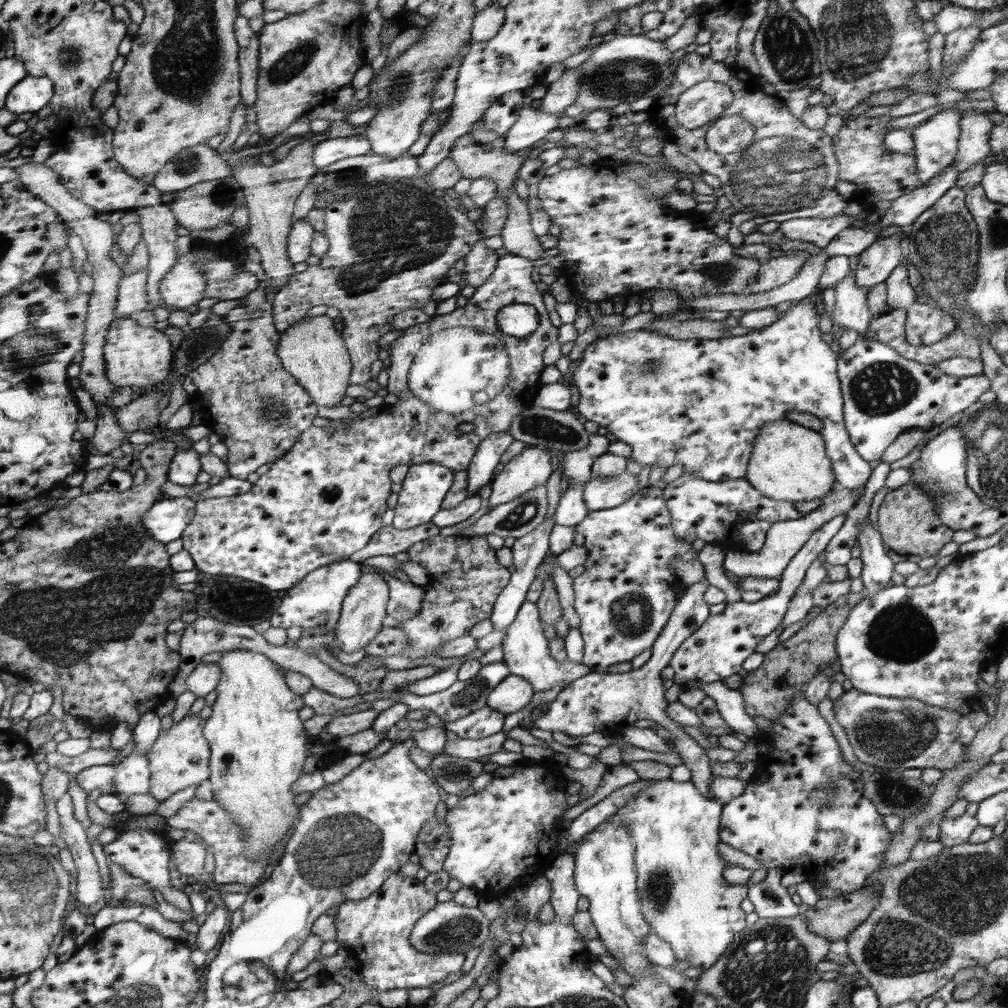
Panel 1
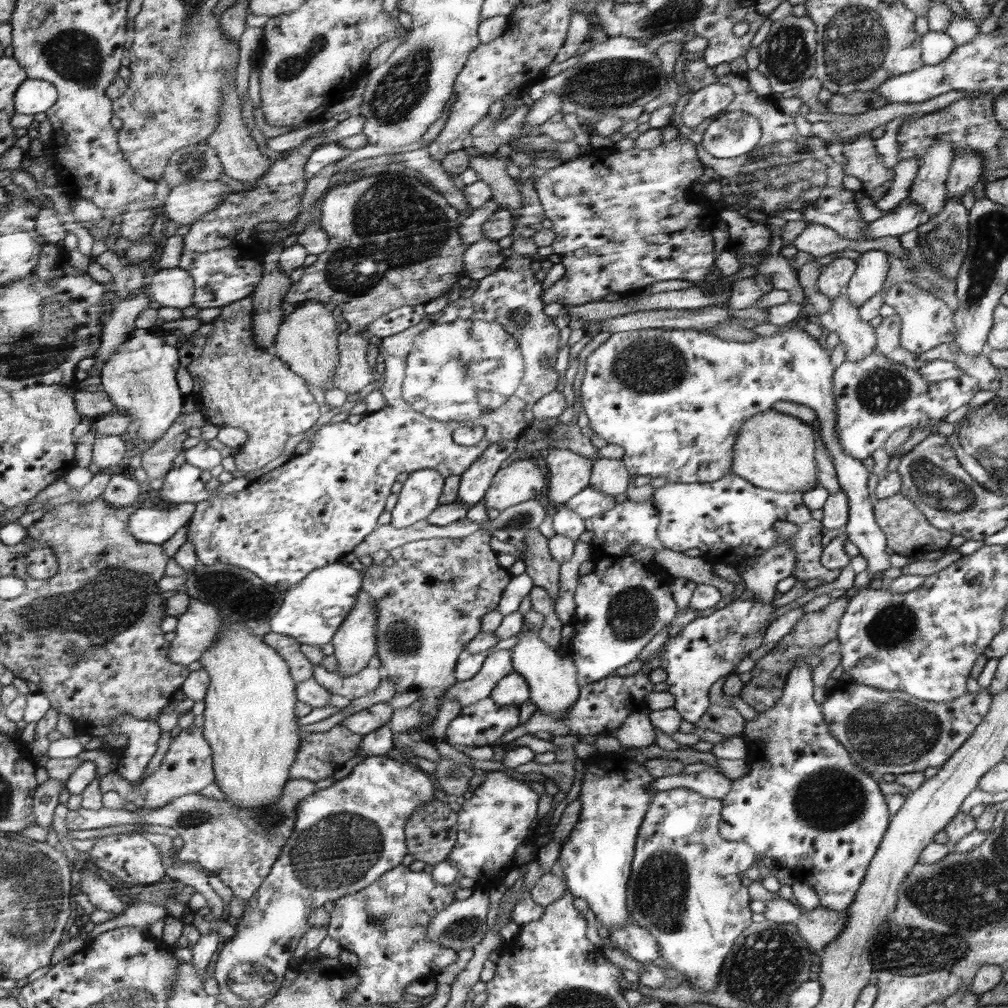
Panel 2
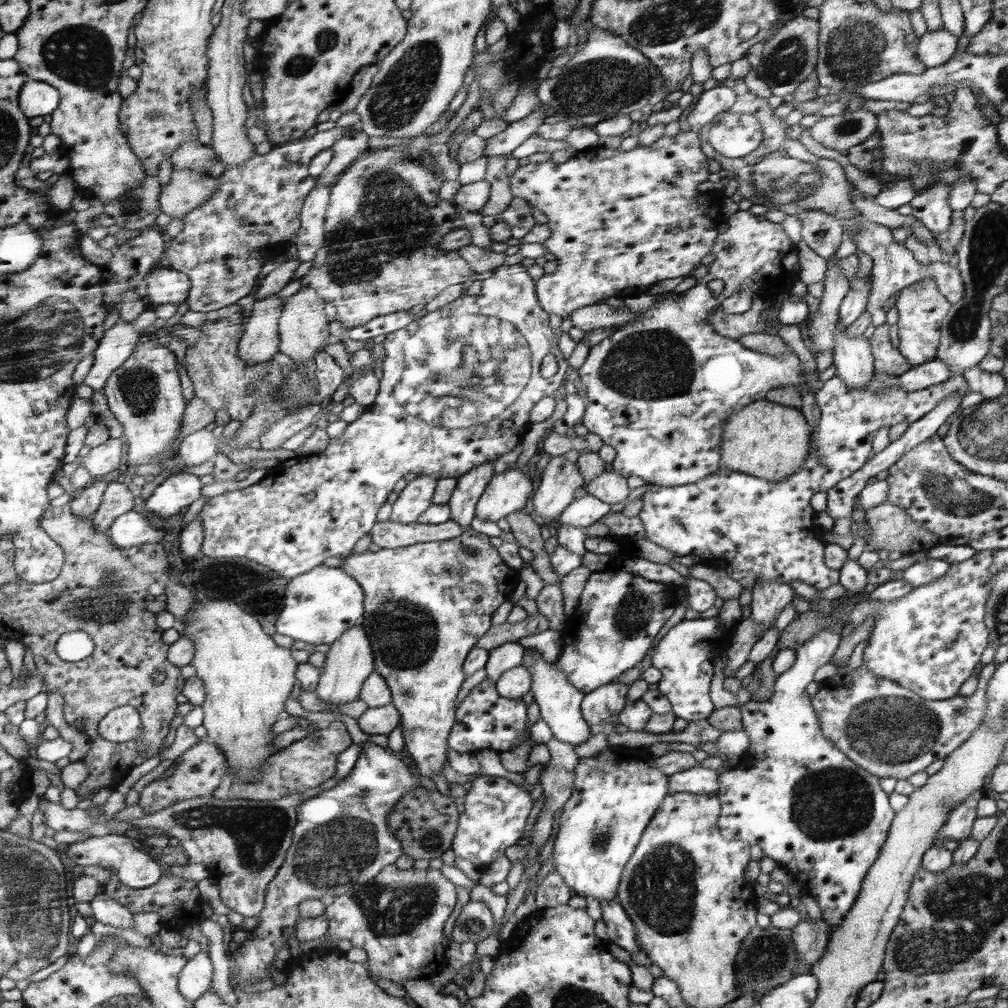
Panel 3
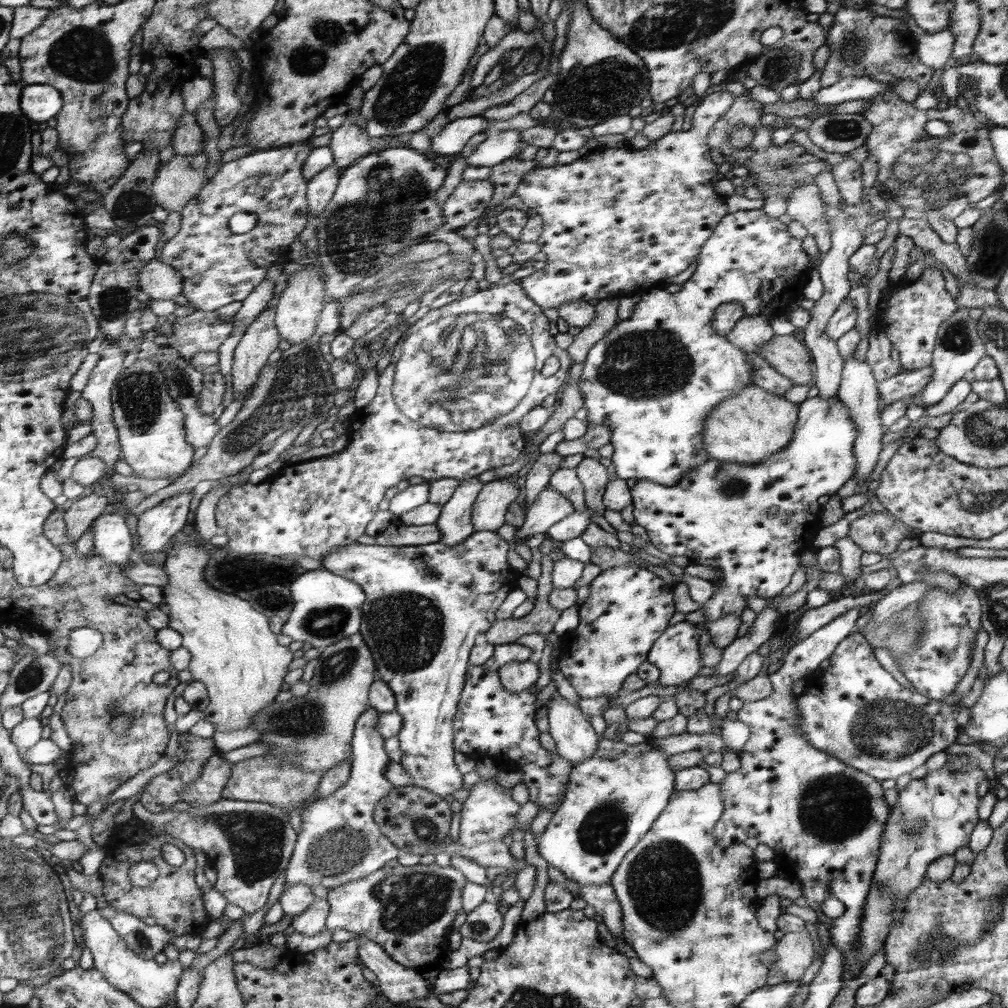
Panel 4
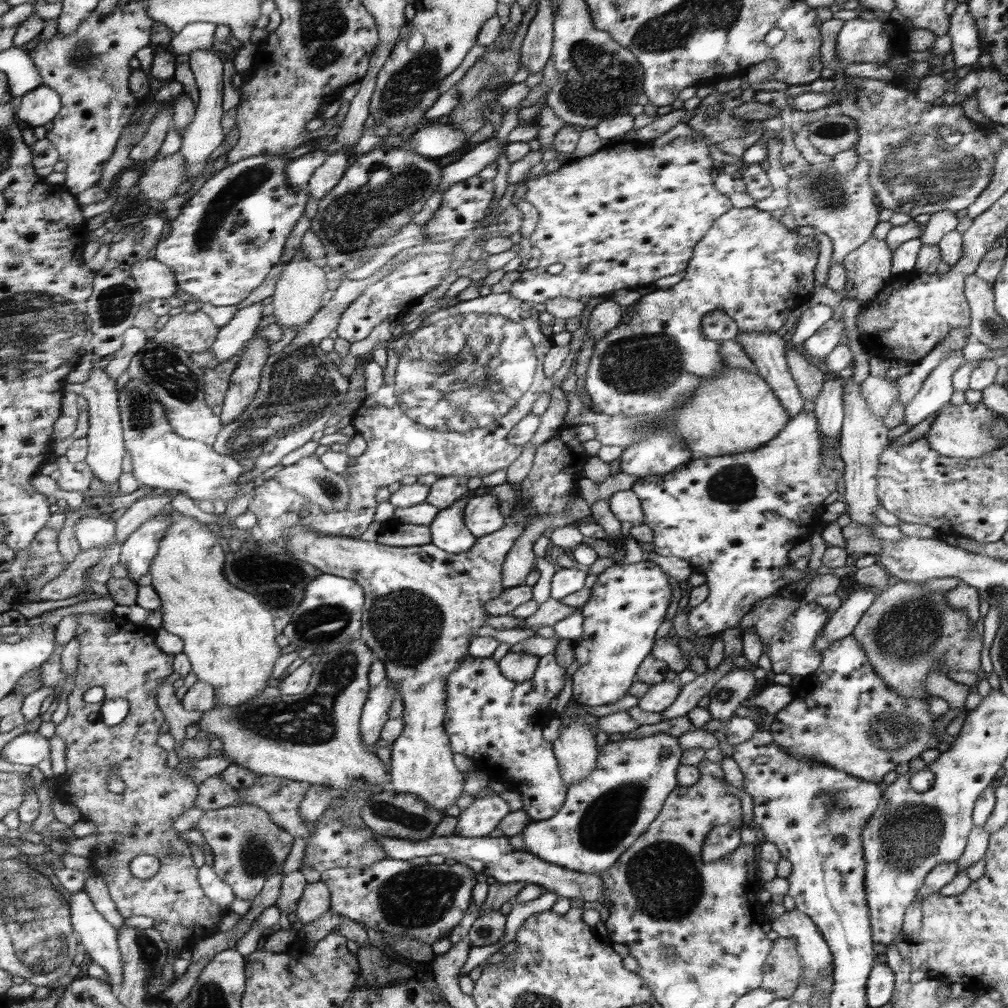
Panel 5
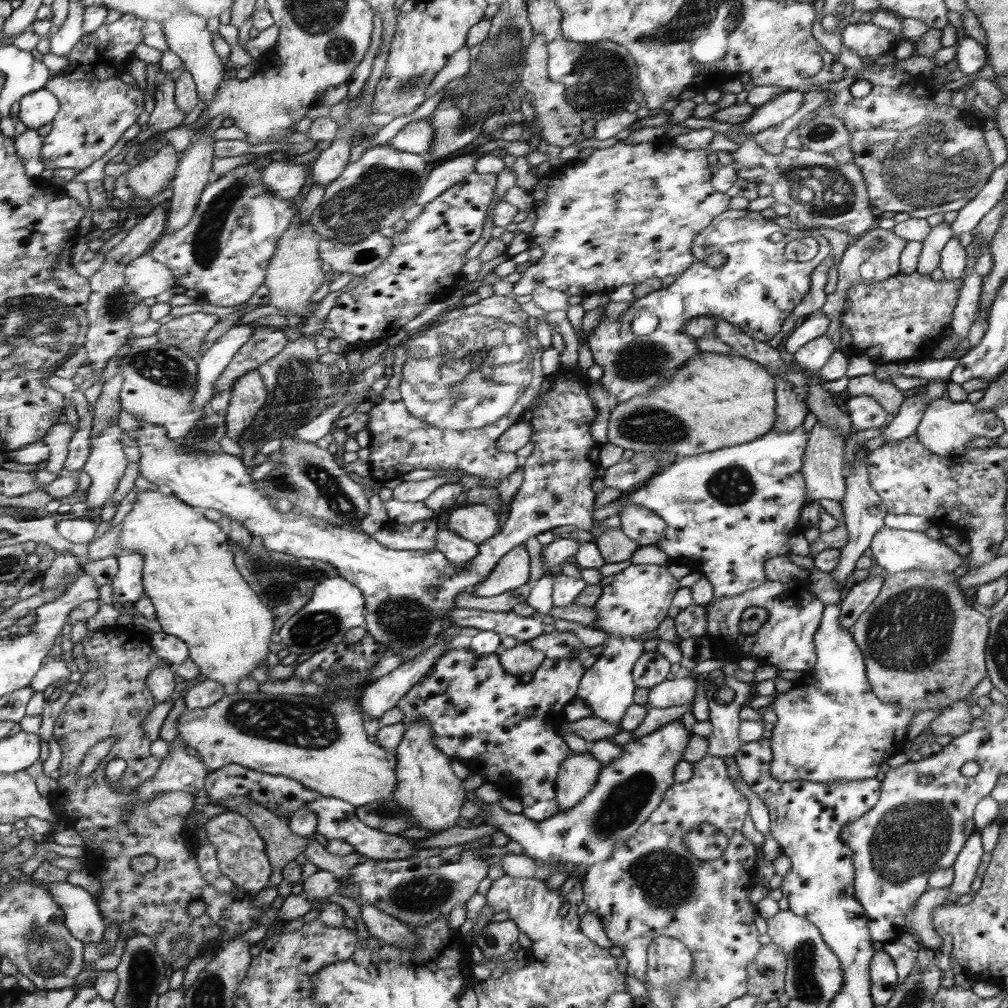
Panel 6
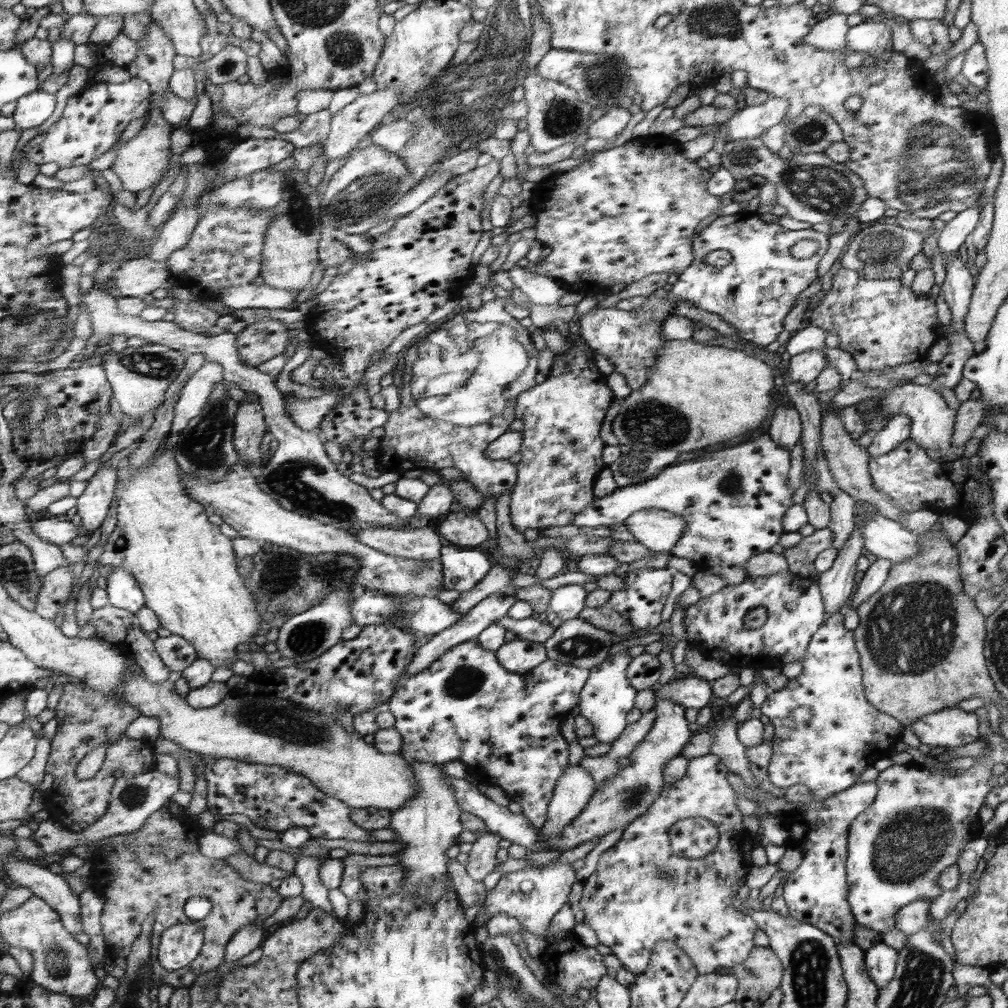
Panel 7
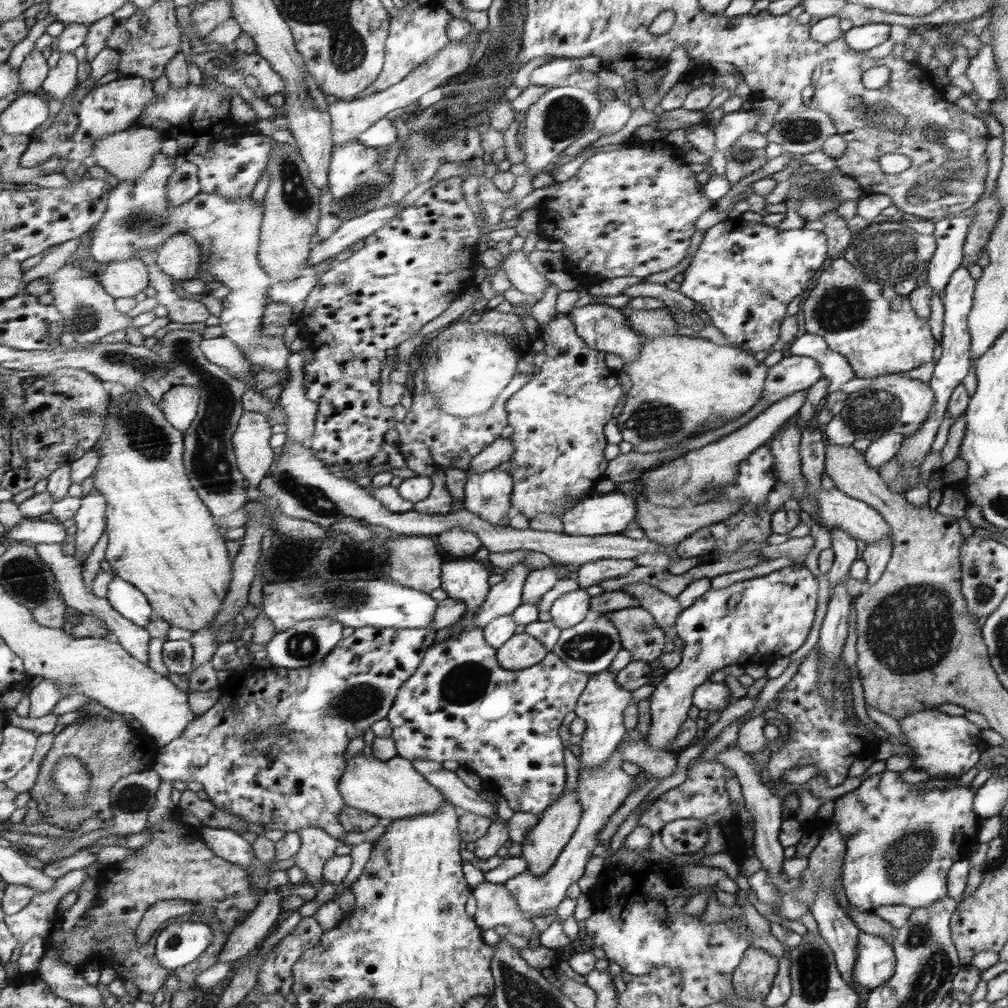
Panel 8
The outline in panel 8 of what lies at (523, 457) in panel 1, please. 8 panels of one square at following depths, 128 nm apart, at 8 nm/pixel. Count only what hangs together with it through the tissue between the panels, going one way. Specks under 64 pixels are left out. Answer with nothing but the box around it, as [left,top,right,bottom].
[438,527,483,559]

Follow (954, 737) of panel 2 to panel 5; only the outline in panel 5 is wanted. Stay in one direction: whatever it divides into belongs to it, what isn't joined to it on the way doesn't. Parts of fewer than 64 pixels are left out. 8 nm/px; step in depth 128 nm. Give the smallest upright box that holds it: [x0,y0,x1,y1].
[770,634,941,783]

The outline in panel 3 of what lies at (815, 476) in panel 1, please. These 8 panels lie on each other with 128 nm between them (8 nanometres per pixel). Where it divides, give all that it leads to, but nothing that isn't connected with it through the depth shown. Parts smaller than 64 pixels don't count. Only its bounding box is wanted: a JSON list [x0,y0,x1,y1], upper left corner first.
[722,400,812,481]

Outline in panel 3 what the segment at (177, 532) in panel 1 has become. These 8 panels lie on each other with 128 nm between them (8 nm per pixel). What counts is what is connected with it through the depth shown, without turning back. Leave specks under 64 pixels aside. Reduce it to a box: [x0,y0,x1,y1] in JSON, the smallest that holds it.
[108,509,167,548]

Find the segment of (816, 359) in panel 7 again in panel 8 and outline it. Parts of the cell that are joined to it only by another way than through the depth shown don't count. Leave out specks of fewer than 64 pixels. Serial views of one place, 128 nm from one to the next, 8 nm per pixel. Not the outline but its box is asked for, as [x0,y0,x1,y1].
[761,356,824,402]

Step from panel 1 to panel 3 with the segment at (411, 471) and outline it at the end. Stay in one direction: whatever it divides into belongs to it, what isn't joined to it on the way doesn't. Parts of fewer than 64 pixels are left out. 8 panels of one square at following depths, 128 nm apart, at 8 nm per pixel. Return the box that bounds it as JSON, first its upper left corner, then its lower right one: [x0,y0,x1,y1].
[392,476,438,524]

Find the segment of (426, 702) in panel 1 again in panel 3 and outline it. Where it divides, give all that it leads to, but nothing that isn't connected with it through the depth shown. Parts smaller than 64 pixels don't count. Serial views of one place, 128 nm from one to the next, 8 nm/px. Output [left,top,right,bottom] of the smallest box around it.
[485,642,526,681]

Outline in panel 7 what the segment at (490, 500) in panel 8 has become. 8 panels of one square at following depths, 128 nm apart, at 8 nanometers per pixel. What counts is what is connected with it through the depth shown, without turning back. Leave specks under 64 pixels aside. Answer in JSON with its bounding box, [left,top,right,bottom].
[376,297,542,500]

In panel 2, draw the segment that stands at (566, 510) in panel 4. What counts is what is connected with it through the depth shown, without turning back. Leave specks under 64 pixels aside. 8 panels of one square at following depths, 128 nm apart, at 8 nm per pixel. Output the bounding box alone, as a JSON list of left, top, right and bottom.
[545,449,593,510]

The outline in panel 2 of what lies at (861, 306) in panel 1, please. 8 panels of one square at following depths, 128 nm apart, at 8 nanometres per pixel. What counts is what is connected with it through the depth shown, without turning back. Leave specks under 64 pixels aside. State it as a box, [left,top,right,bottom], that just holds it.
[812,293,875,361]

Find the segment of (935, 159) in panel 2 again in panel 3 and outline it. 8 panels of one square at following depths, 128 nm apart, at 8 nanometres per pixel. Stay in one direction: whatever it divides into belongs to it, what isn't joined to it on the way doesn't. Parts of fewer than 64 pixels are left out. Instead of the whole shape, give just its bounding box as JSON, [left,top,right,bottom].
[910,184,954,234]

